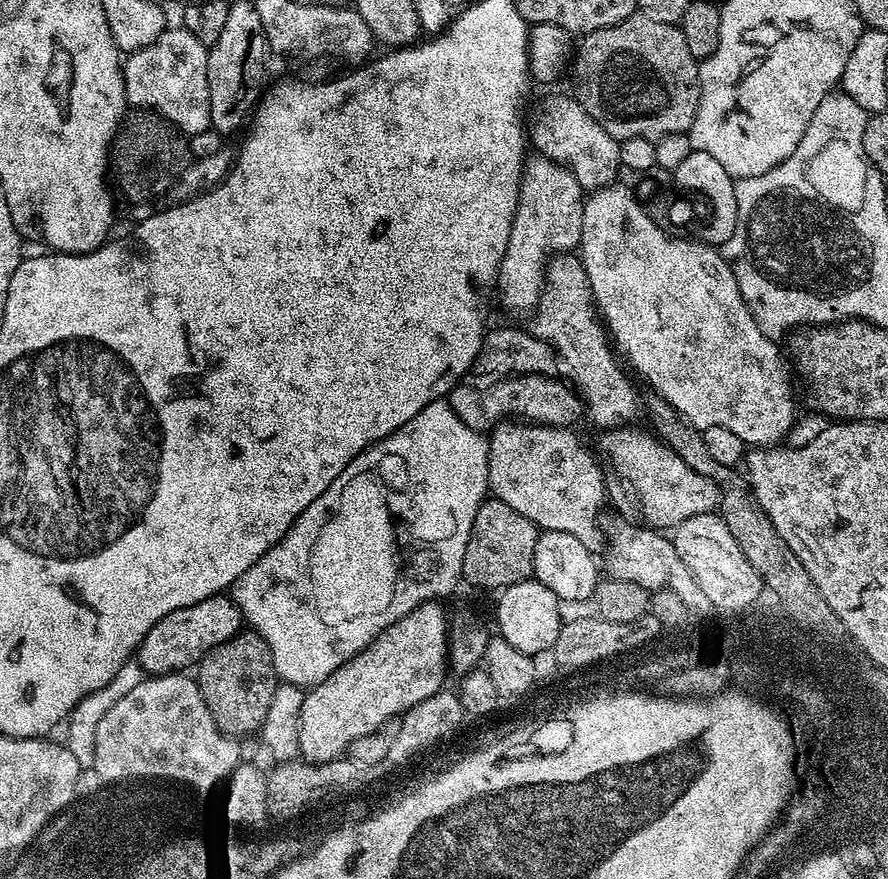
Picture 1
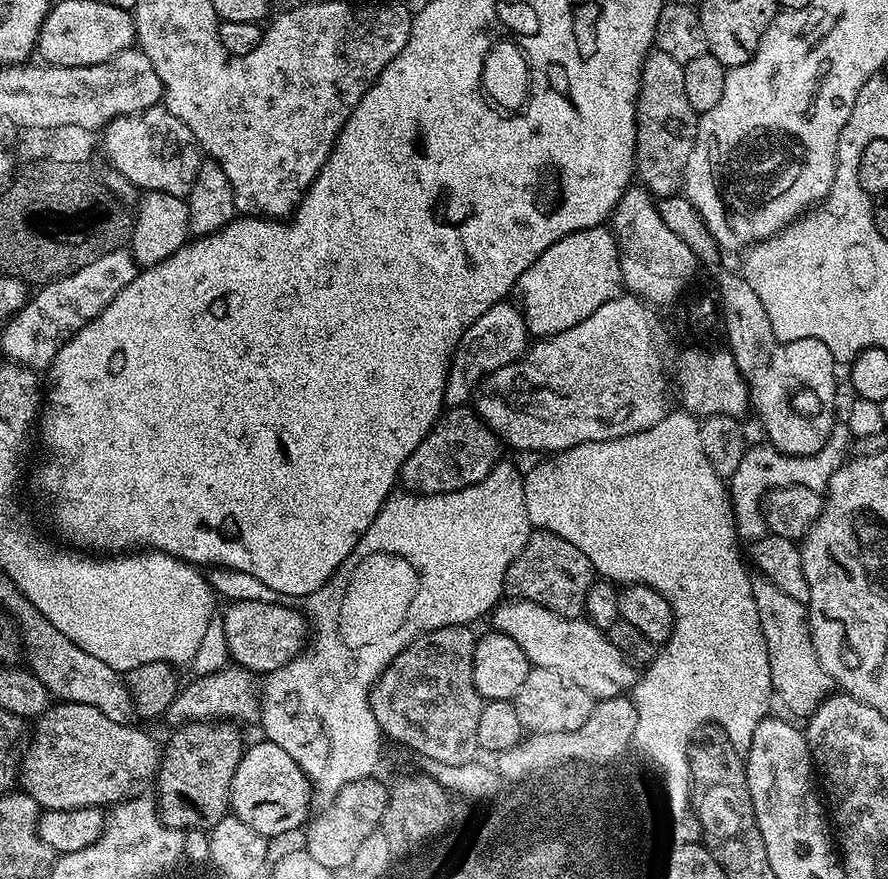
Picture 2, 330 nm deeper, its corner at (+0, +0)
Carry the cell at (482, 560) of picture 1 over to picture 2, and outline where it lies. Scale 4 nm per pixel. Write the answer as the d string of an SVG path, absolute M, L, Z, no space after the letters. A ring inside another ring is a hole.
M536 530L526 542L526 546L522 546L522 554L518 554L518 558L514 558L514 562L510 562L504 579L504 591L513 600L534 602L559 616L576 618L583 613L586 594L590 590L593 579L594 569L590 558L586 558L586 554L582 554L582 550L578 550L578 546L566 542L566 538L558 538L558 534L553 532Z

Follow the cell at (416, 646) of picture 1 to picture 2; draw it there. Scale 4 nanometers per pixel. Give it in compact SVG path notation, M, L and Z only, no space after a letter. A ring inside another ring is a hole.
M265 739L259 743L249 743L245 747L244 757L238 762L238 770L234 770L234 778L230 782L228 803L231 815L236 816L250 830L267 838L280 838L287 832L299 829L309 819L308 803L314 800L314 793L308 777L280 746L274 746Z

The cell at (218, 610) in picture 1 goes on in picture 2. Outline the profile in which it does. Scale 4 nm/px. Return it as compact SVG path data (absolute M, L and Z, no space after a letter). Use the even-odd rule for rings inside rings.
M234 600L227 605L228 609L224 612L224 644L239 667L253 674L267 674L286 666L305 651L306 641L310 636L309 621L306 616L304 620L302 613L295 612L284 604L287 603L272 600Z

